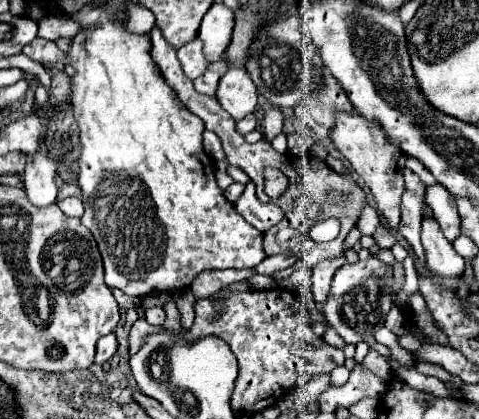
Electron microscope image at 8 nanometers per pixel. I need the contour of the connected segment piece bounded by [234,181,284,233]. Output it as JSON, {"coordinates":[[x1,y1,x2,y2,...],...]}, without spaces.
{"coordinates":[[252,181,246,183,246,187,244,187,242,195,238,197,238,201,234,203,234,207,260,233,268,231,272,225,276,225,284,217,284,213,278,205,264,205,258,201]]}

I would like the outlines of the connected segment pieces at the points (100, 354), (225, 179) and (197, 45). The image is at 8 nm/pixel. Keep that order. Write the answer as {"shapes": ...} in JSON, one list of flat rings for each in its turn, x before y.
{"shapes":[[[114,333,102,337,102,339,98,341,98,347,96,347,96,361,94,361,94,363,104,365,104,363,116,353,116,347,118,347,118,343,116,343,116,335,114,335]],[[220,161,216,165,216,181,218,181,218,187,220,189,226,189,230,185,230,181,232,181,232,177,226,173,226,167,228,167,226,161]],[[196,37,178,49,178,59,182,59,182,69,186,71,186,75,190,75,190,79,200,77,210,65,202,47,204,47,202,41]]]}

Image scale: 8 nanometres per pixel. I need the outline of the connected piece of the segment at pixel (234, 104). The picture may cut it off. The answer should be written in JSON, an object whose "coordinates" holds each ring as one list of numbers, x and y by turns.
{"coordinates":[[230,67,218,85,218,101,222,107,240,121,248,113,256,109,258,91,254,81,250,81,250,73,244,67]]}

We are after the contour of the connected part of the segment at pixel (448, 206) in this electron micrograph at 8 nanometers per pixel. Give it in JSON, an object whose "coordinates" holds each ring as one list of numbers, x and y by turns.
{"coordinates":[[436,183,436,185,426,187,424,201,434,211,434,219,440,223,446,239,454,241,460,235,460,231,458,231,460,217,458,217,458,211,456,211,454,197,442,185]]}

